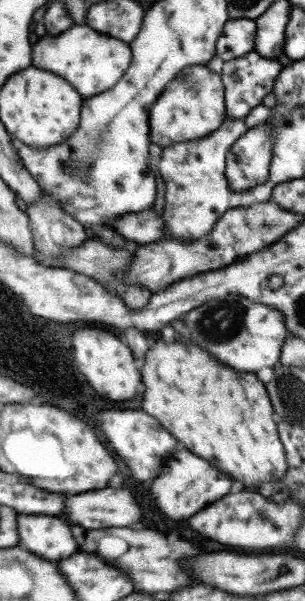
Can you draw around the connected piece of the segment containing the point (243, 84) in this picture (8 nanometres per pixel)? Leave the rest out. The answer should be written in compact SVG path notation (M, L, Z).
M254 50L235 58L222 62L220 79L224 90L224 113L230 119L244 119L248 112L260 104L262 98L272 92L276 74L282 66L276 59L259 56Z

